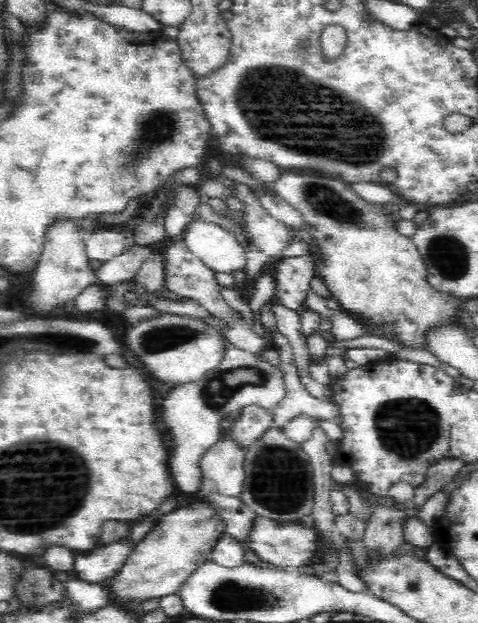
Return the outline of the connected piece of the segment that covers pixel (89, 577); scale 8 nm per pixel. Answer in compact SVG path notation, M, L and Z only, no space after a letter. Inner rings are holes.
M125 541L101 546L89 554L77 554L71 572L75 572L77 579L85 583L99 584L116 576L124 567L131 551L130 541Z

